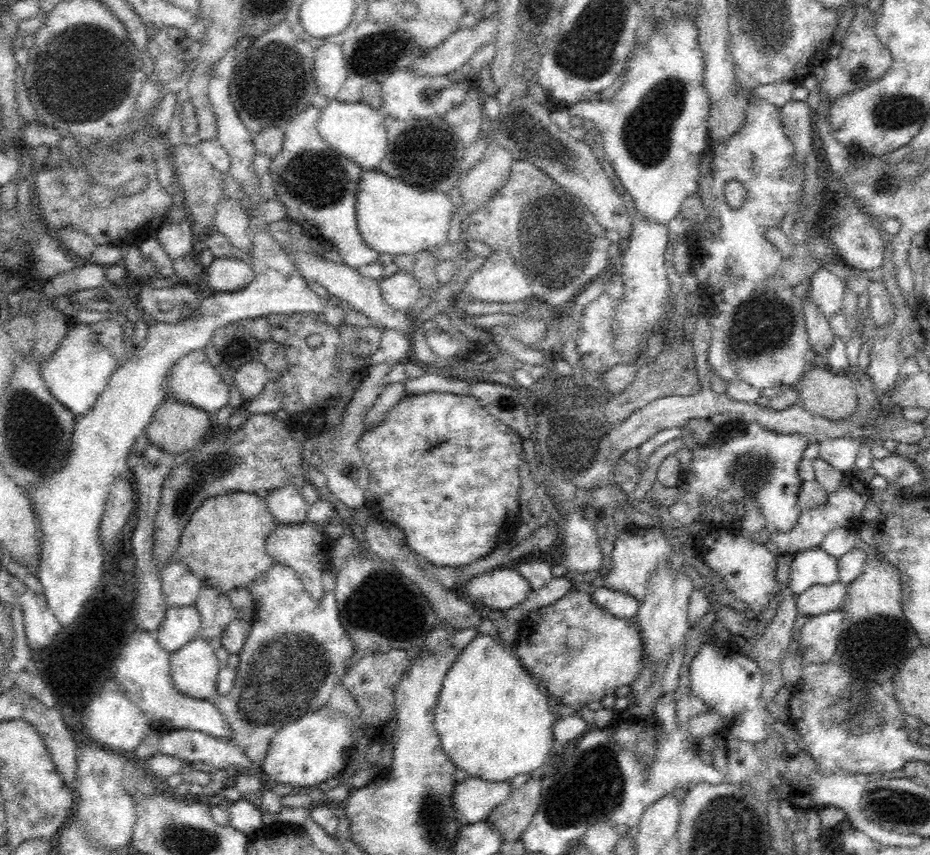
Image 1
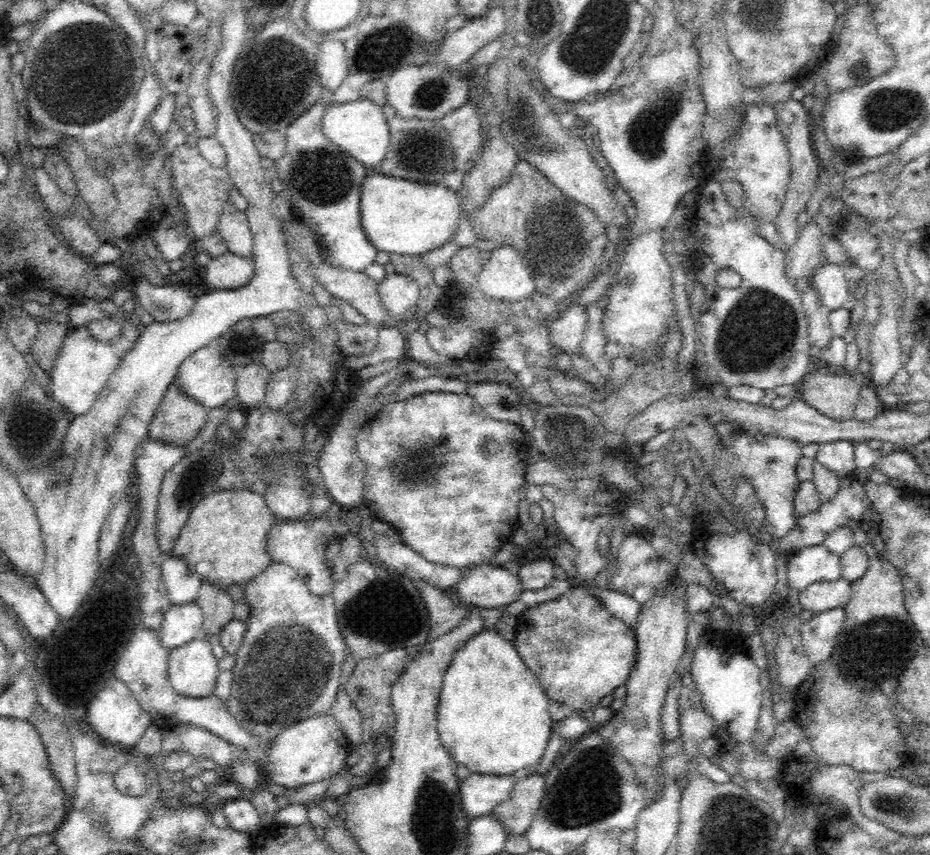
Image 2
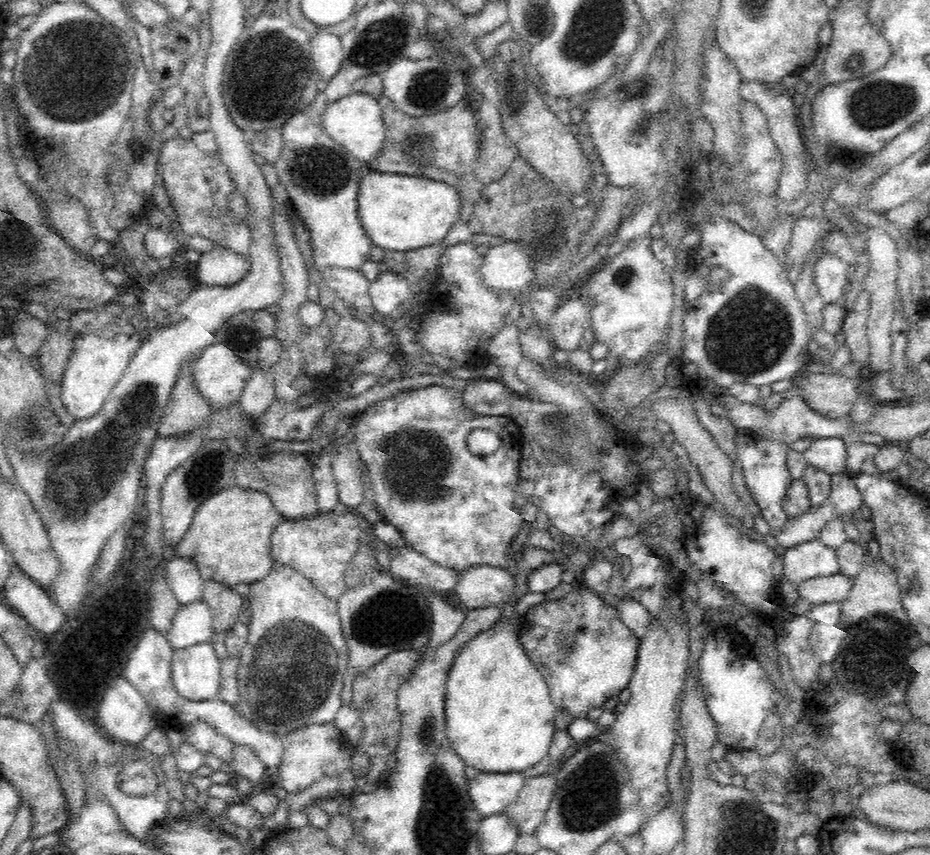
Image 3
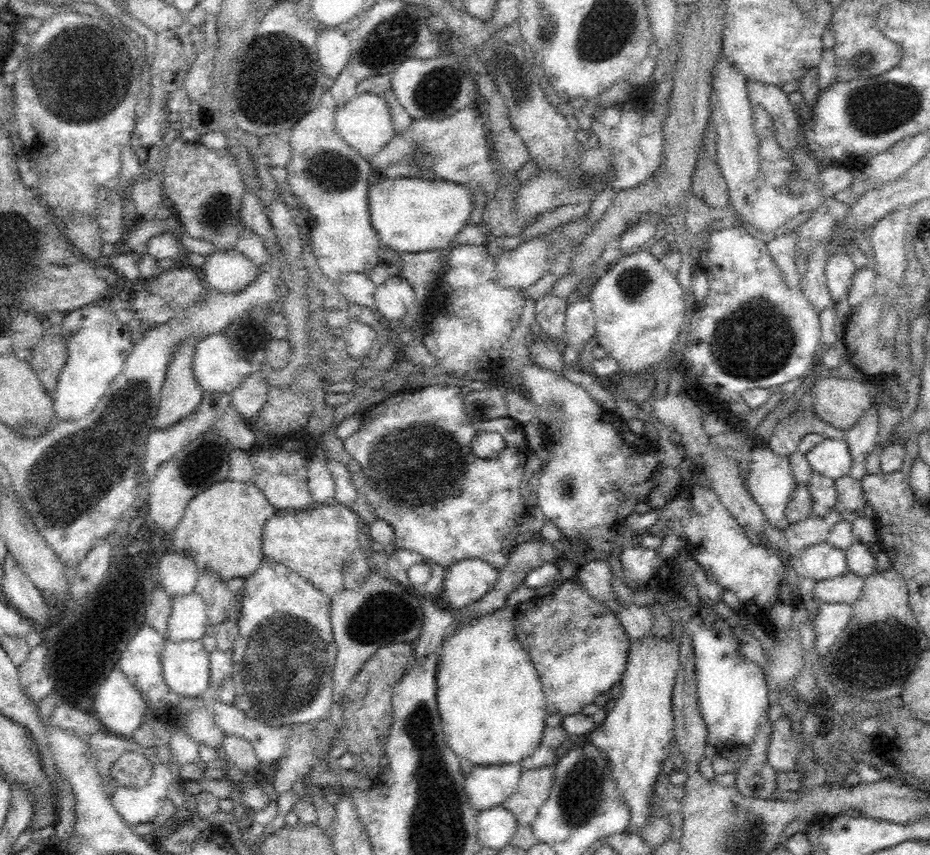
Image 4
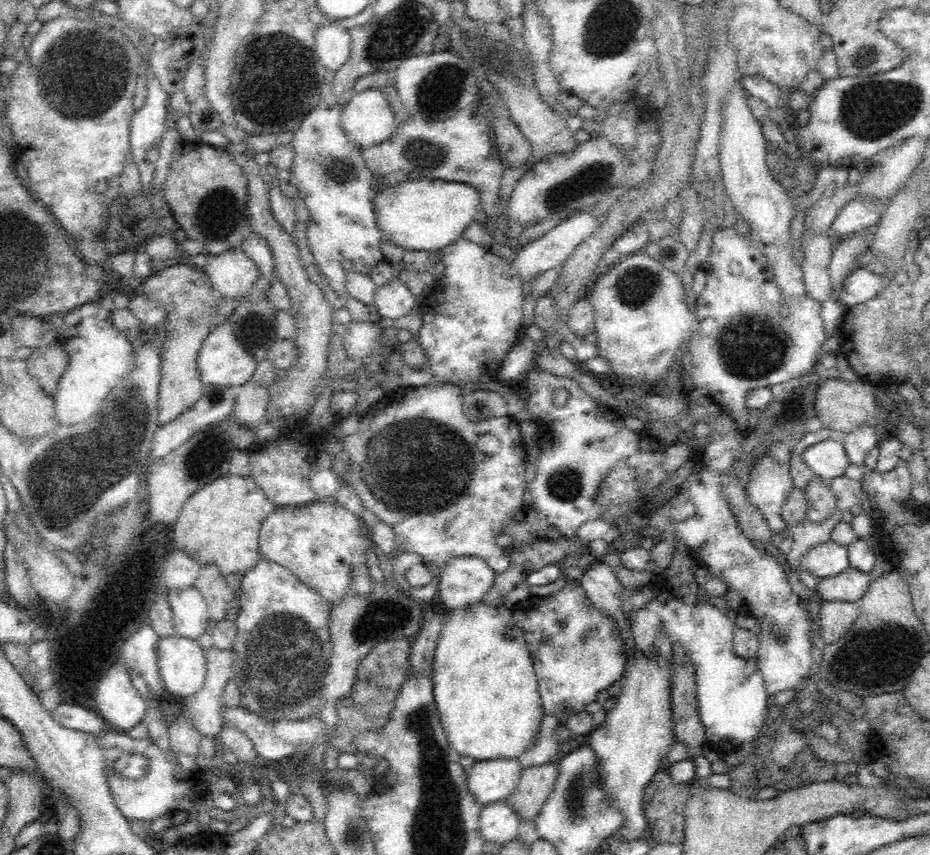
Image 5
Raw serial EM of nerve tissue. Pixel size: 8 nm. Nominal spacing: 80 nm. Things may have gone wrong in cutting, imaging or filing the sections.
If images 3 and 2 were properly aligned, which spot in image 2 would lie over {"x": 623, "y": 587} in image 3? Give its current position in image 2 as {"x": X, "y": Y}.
{"x": 617, "y": 584}

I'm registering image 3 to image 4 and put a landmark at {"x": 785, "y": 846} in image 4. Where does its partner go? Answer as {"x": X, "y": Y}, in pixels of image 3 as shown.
{"x": 791, "y": 849}

